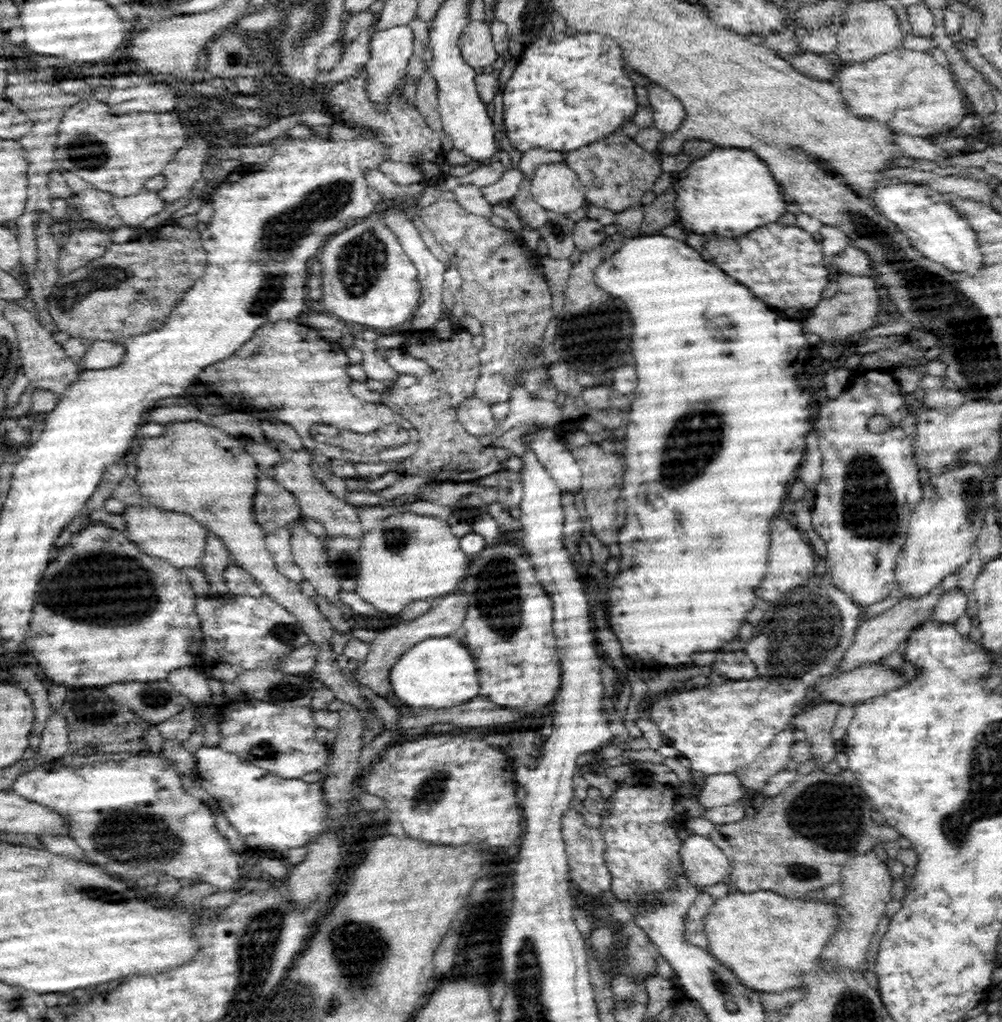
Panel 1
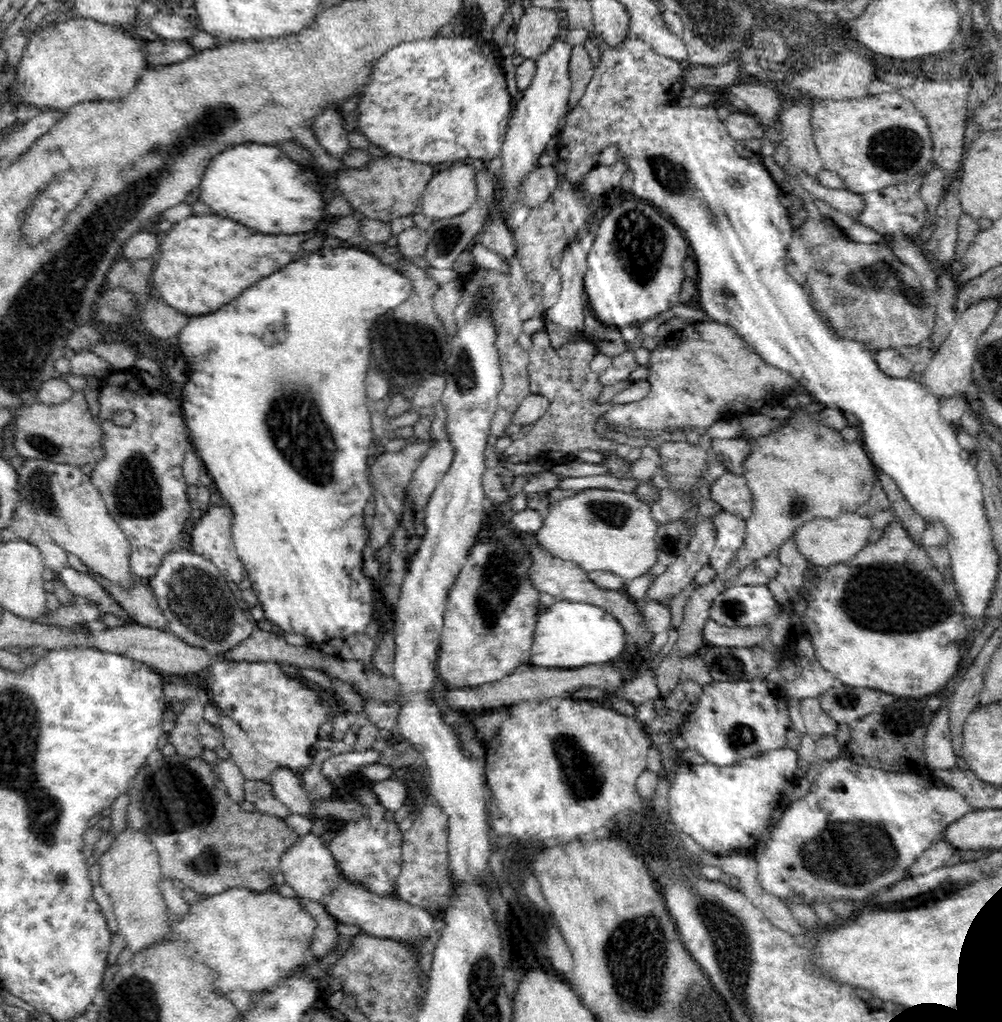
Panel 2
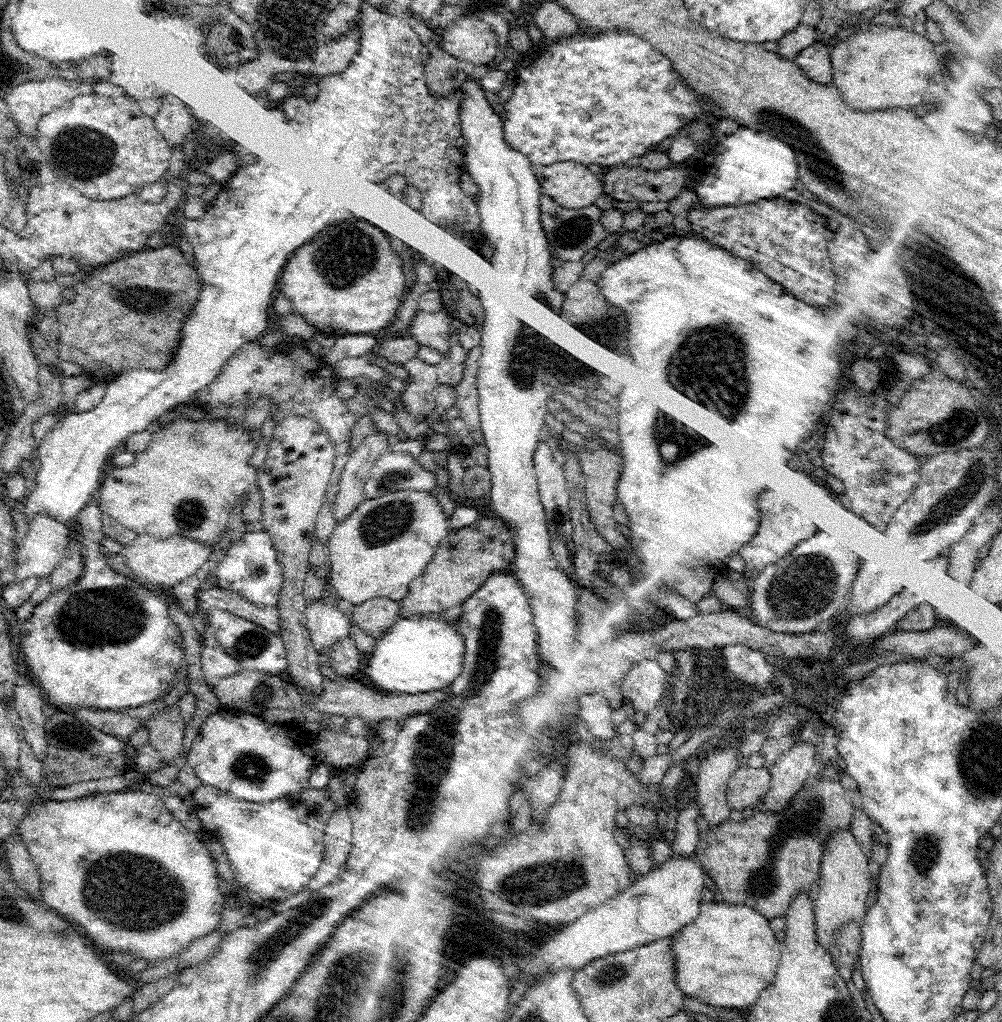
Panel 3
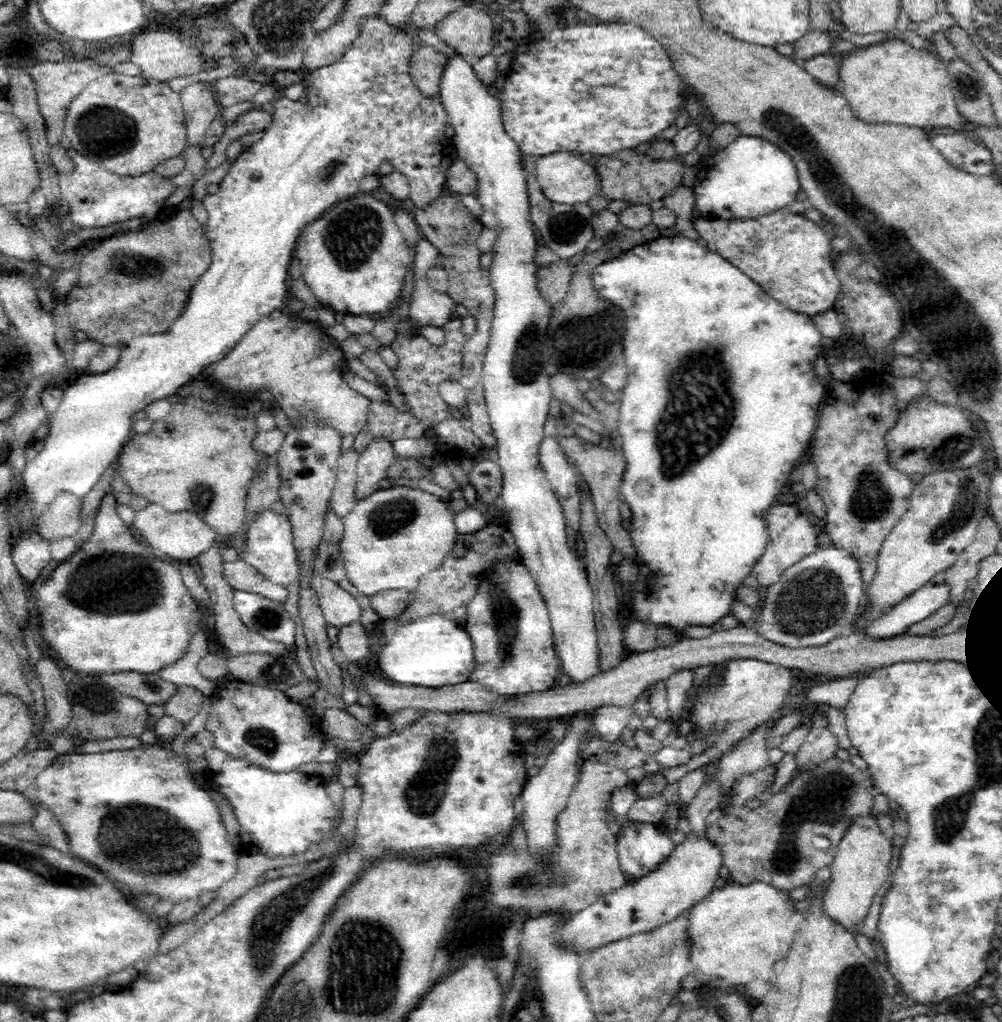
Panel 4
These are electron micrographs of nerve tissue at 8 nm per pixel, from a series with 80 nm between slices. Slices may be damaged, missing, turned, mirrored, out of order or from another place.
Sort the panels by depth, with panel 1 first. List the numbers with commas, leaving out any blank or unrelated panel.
1, 2, 4, 3

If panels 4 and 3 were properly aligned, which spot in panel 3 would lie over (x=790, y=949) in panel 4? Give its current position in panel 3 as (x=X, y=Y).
(x=777, y=978)

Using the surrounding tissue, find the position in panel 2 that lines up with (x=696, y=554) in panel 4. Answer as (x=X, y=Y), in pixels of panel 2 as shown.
(x=299, y=556)

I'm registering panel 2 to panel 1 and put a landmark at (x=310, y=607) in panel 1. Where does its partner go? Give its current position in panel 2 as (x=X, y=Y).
(x=708, y=582)

